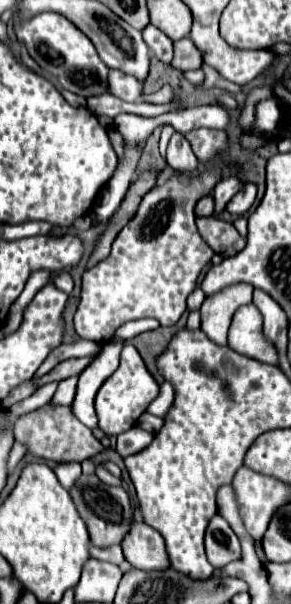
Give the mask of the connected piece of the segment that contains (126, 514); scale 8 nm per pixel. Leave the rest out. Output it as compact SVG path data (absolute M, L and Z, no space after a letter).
M81 475L81 479L77 479L77 483L73 485L73 489L69 493L71 493L71 499L73 499L81 519L87 525L91 543L95 547L119 545L133 523L133 511L131 511L131 503L129 503L125 489L109 487L109 485L101 483L95 475Z

